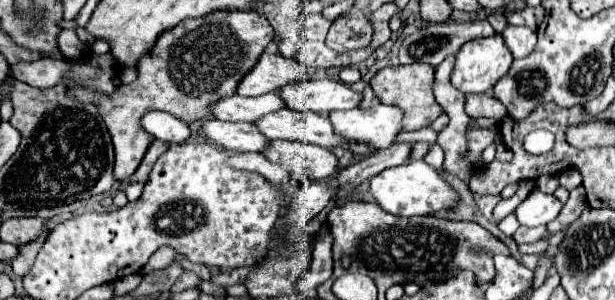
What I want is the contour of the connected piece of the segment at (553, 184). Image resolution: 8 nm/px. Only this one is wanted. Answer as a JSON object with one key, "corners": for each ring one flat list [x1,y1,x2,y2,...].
{"corners":[[545,175,541,176,539,180,537,180,537,184,539,184,539,190,545,194,553,194,555,192,555,188,559,187,559,175]]}

